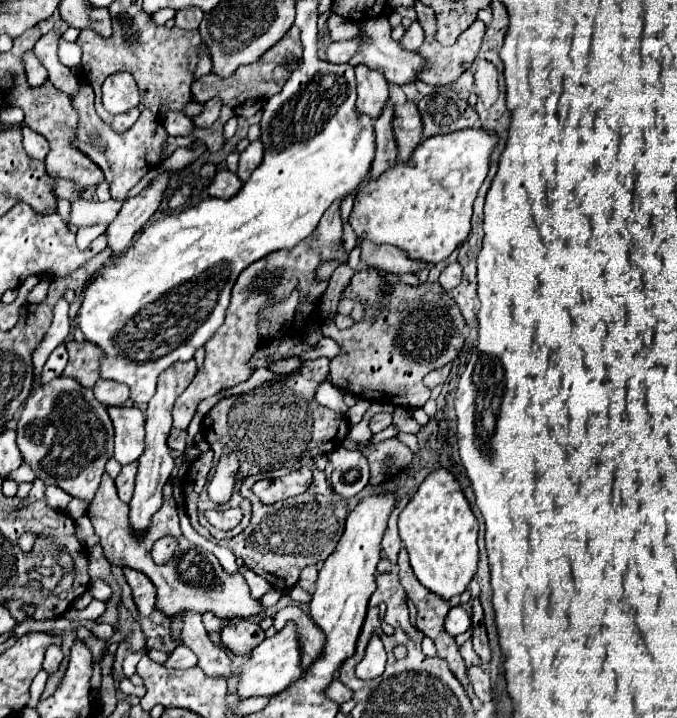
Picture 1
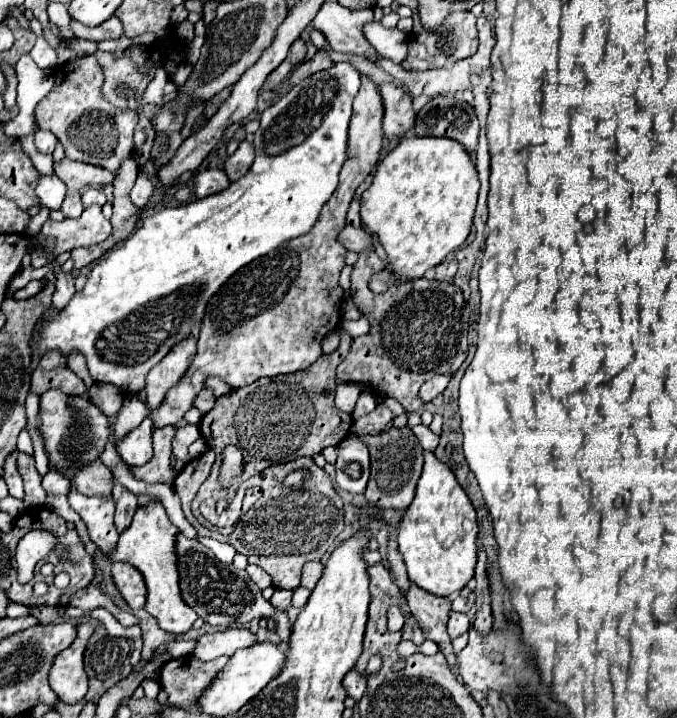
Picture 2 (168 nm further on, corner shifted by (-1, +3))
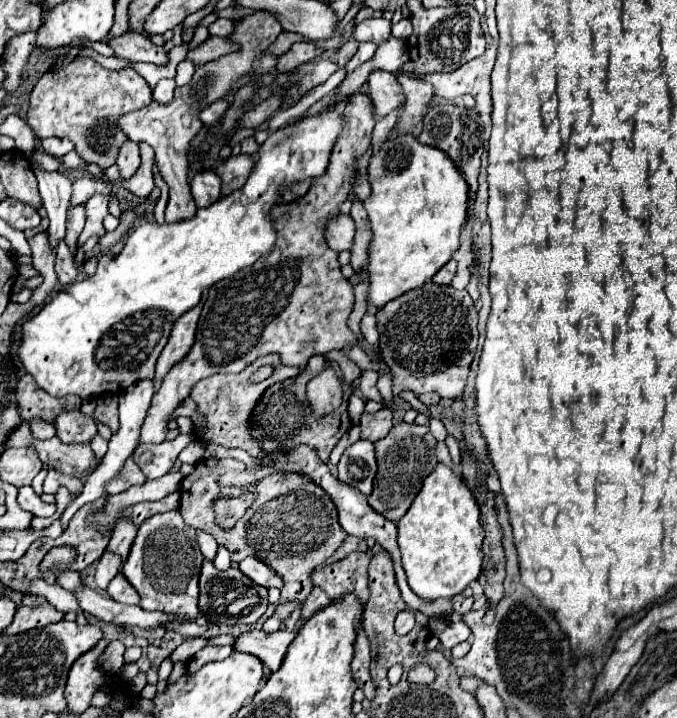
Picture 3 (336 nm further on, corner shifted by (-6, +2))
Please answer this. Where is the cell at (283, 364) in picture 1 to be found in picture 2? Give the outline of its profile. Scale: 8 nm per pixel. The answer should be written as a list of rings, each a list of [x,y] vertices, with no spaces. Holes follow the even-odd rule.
[[[361,75],[361,89],[353,101],[353,117],[349,125],[351,157],[343,167],[343,173],[339,175],[339,189],[335,189],[335,197],[327,201],[319,221],[315,223],[315,229],[311,229],[307,237],[297,237],[295,241],[283,245],[283,249],[275,249],[275,253],[269,253],[259,261],[253,261],[251,265],[247,265],[247,269],[239,269],[239,273],[235,273],[235,277],[231,277],[231,281],[227,281],[227,285],[219,289],[215,301],[211,301],[211,305],[207,307],[207,319],[203,319],[201,325],[195,361],[183,375],[183,381],[179,381],[175,389],[169,389],[159,411],[151,413],[155,427],[175,425],[177,421],[181,421],[183,415],[193,407],[193,401],[197,393],[203,389],[207,377],[219,377],[233,387],[243,387],[249,385],[251,381],[257,381],[259,377],[275,377],[281,373],[295,373],[307,369],[311,363],[315,363],[321,357],[323,353],[321,339],[329,331],[339,327],[339,311],[343,303],[343,289],[339,287],[339,271],[345,267],[347,249],[337,241],[337,237],[345,229],[345,213],[355,195],[355,189],[365,181],[365,177],[379,161],[381,141],[385,137],[383,111],[385,109],[377,83],[371,77]]]

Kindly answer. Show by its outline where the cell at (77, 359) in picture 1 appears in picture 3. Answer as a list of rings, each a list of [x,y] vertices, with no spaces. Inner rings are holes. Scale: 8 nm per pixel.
[[[28,374],[18,378],[16,382],[16,404],[22,420],[44,420],[48,424],[54,424],[56,416],[62,410],[80,410],[80,398],[52,398],[50,394],[44,394]]]

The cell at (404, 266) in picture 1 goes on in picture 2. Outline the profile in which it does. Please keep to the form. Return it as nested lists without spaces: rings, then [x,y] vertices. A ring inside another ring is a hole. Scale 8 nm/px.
[[[347,225],[343,233],[339,233],[339,241],[349,249],[349,251],[375,251],[375,241],[365,229],[353,229]]]

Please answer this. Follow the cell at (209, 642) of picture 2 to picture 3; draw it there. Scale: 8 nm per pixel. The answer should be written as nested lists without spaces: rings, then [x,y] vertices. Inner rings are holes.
[[[252,630],[236,638],[234,650],[248,652],[260,658],[272,672],[276,672],[282,666],[286,650],[294,638],[296,638],[296,632],[288,632],[288,630],[278,630],[272,634],[266,634],[264,630]]]

